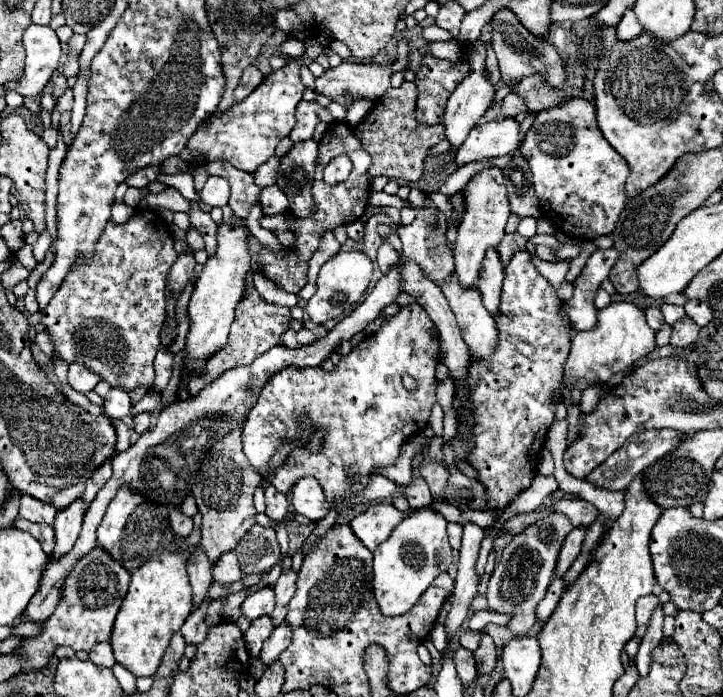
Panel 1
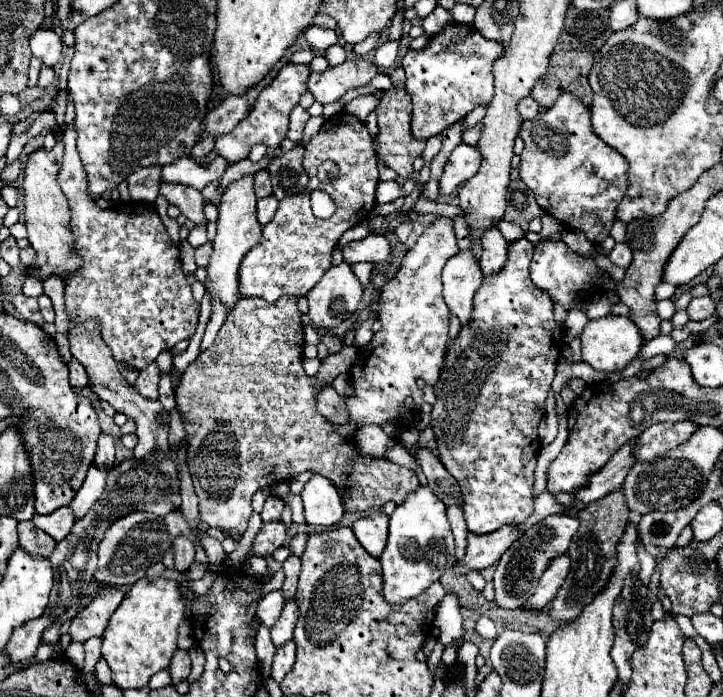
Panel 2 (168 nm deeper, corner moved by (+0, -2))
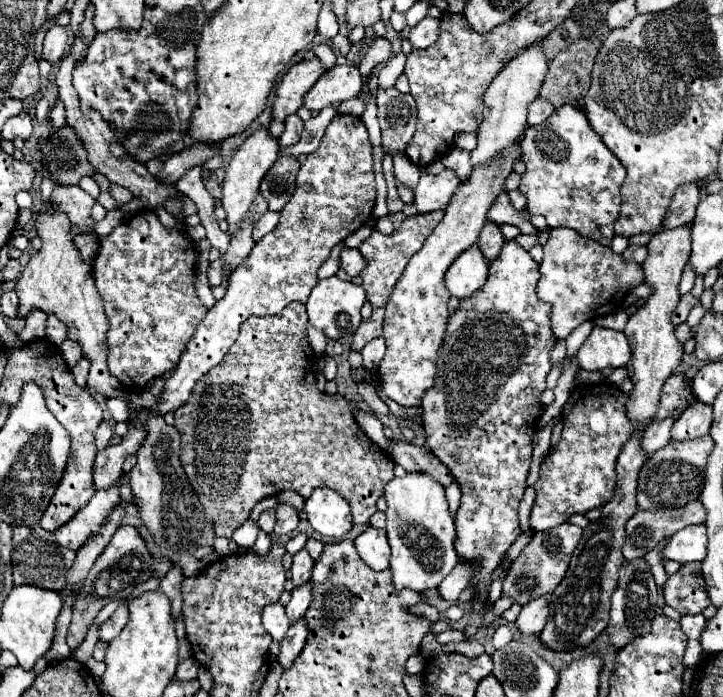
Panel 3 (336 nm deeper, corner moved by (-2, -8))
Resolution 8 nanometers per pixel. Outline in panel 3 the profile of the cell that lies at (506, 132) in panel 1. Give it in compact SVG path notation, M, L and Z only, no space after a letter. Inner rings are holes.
M443 170L441 174L423 172L415 190L413 204L421 214L443 210L449 204L455 188L459 188L459 184L461 180L455 176L453 170Z

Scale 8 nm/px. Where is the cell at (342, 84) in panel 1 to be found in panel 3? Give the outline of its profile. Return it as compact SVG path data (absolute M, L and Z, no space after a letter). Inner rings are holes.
M337 64L313 84L313 88L303 96L303 104L317 112L325 106L339 106L343 100L355 98L361 92L361 86L363 80L355 66Z

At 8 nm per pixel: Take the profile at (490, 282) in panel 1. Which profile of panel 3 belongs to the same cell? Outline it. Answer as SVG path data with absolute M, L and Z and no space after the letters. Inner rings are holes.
M487 220L481 234L479 234L479 242L477 242L477 246L481 248L487 262L493 262L499 256L499 250L503 246L503 242L505 242L505 238L503 238L499 226L495 222Z

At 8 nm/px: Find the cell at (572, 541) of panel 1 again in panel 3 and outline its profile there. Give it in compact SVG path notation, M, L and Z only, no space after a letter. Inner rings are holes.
M531 600L529 604L523 606L515 626L521 632L521 636L535 636L541 634L543 626L547 620L547 600Z

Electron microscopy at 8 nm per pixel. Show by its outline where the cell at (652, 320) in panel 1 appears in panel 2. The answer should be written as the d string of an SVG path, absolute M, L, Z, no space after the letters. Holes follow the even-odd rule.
M661 300L661 302L657 302L657 316L661 320L669 320L673 314L675 314L673 300Z

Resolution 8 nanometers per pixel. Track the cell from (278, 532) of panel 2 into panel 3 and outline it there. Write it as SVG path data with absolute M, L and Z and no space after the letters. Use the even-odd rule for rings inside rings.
M279 504L277 506L277 524L275 532L277 536L289 536L299 524L299 510L289 506L289 504Z

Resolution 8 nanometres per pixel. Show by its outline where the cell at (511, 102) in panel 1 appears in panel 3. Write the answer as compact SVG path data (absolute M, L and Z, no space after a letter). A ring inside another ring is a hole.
M535 98L531 104L529 104L529 118L527 118L527 124L529 126L537 126L537 124L543 124L551 114L555 112L553 104L545 98Z

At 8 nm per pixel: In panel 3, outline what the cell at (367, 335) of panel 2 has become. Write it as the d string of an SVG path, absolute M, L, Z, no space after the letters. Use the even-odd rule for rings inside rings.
M437 210L429 216L417 214L413 218L405 218L401 222L401 228L393 230L393 234L381 234L377 228L373 228L371 236L359 244L359 252L367 262L365 268L361 270L361 278L363 278L363 288L367 290L367 300L373 308L373 314L371 314L371 318L363 320L361 326L357 328L357 332L353 334L351 350L361 350L369 340L383 336L383 312L385 312L387 300L391 298L391 292L393 292L397 280L401 278L409 258L423 246L425 238L433 232L433 228L441 222L441 218L443 218L443 210Z

